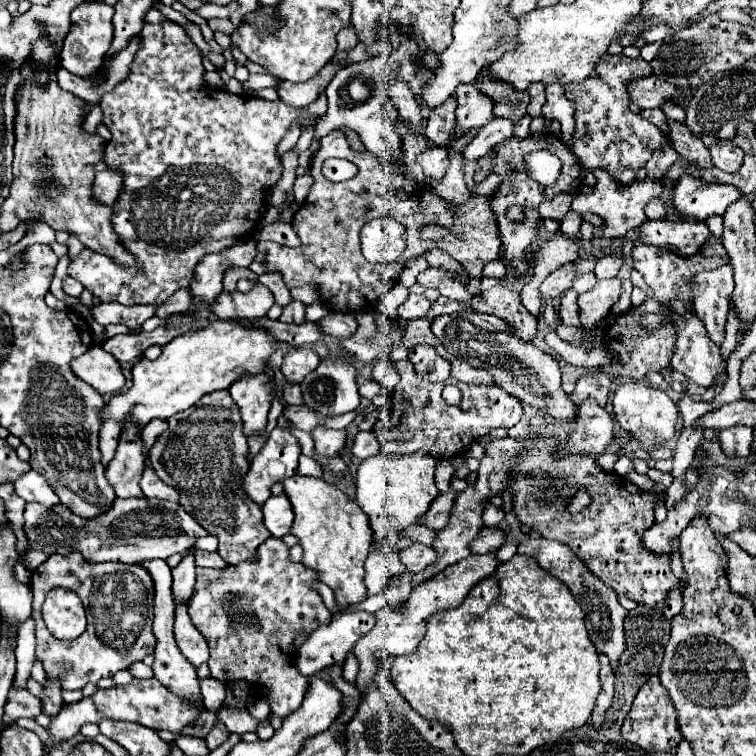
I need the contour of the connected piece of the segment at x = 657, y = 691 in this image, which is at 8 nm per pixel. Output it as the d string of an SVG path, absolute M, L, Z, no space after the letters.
M655 674L637 692L637 696L633 700L633 706L631 706L631 712L629 712L629 716L625 718L625 722L621 726L621 734L623 734L625 740L629 740L631 744L641 746L647 752L667 752L683 740L683 736L679 734L679 730L675 726L675 722L677 722L677 710L671 704L669 692L663 688L659 676Z

